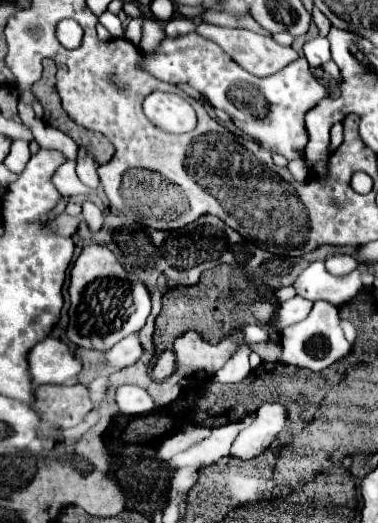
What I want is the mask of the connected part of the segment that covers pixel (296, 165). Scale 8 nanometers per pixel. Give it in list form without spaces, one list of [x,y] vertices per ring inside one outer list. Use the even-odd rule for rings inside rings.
[[[303,159],[290,161],[287,165],[294,179],[299,183],[304,183],[308,178],[308,169]]]

